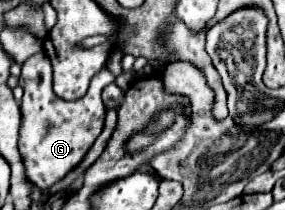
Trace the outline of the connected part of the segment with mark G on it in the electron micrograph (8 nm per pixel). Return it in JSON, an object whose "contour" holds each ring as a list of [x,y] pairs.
{"contour":[[[39,52],[25,60],[19,84],[25,90],[21,104],[21,132],[19,132],[19,152],[25,162],[27,178],[37,188],[49,188],[59,182],[67,172],[71,172],[93,146],[103,130],[105,104],[101,100],[101,90],[115,80],[109,68],[103,68],[91,80],[87,94],[79,100],[65,102],[55,96],[51,88],[51,60]]]}

